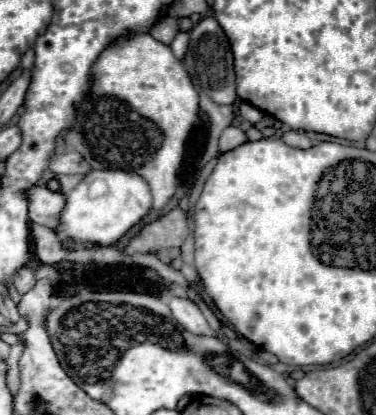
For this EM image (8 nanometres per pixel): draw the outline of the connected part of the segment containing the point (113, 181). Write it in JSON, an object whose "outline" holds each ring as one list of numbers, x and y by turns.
{"outline":[[91,170,71,192,67,192,67,204,61,212,61,226,57,234,61,238,77,242,93,242,111,246,125,236,151,208,149,186,139,174,127,174,125,170]]}

